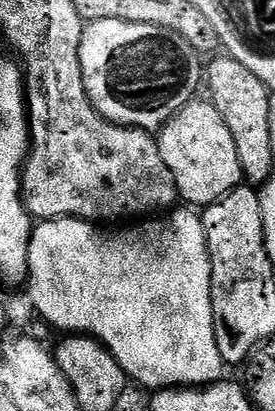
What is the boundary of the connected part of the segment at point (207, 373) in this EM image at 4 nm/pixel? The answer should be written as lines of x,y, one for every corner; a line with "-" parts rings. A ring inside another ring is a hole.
188,207
173,208
167,217
168,221
144,219
139,223
129,224
132,225
129,229
120,229
117,233
107,233
104,230
107,228
77,217
59,217
53,221
40,221
32,230
32,242
28,252
29,275
26,285
27,289
29,288
29,295
32,296
33,307
40,312
39,320
47,323
53,330
61,329
61,334
83,335
102,342
122,367
125,378
132,380
133,377
138,384
150,389
149,391
213,385
221,380
226,372
226,366
216,342
216,324
212,314
212,260
204,230
204,218
199,212

